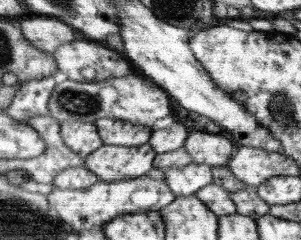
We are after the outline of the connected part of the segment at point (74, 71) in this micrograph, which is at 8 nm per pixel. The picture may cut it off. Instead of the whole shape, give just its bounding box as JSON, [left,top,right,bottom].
[52,41,135,82]

